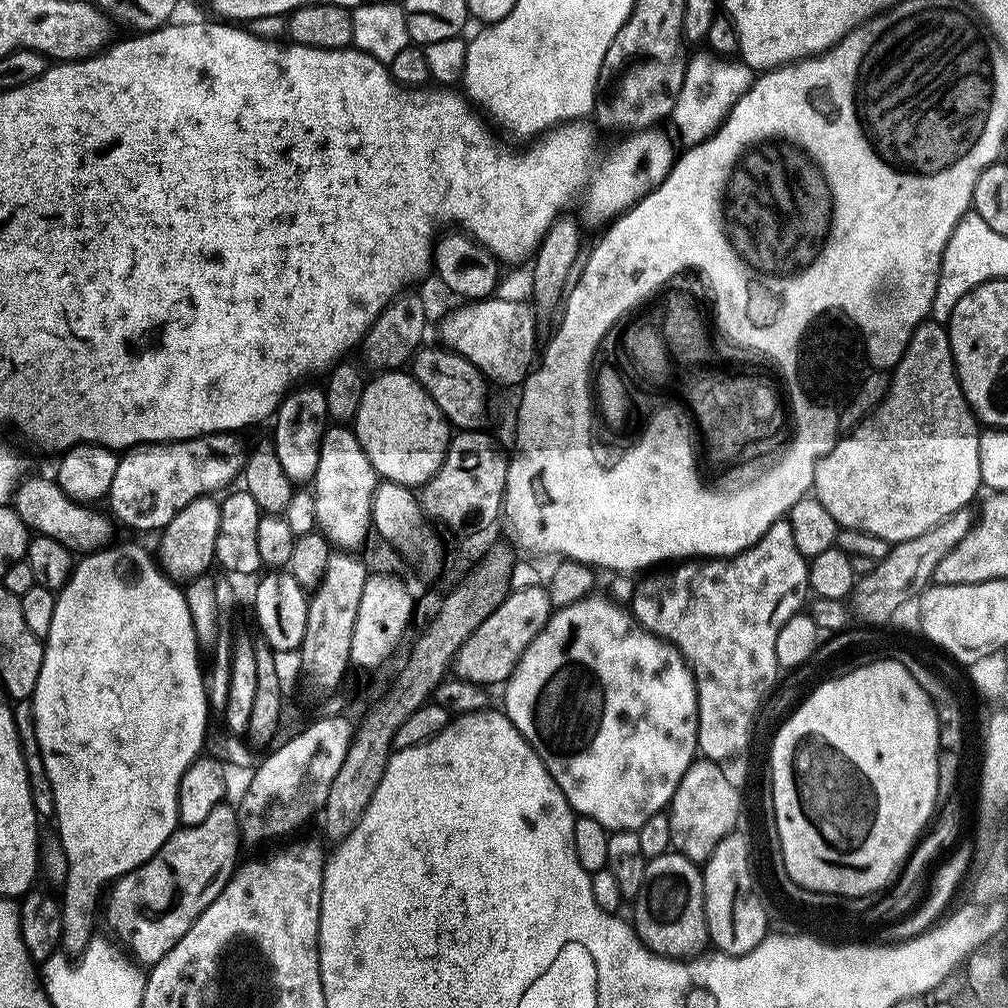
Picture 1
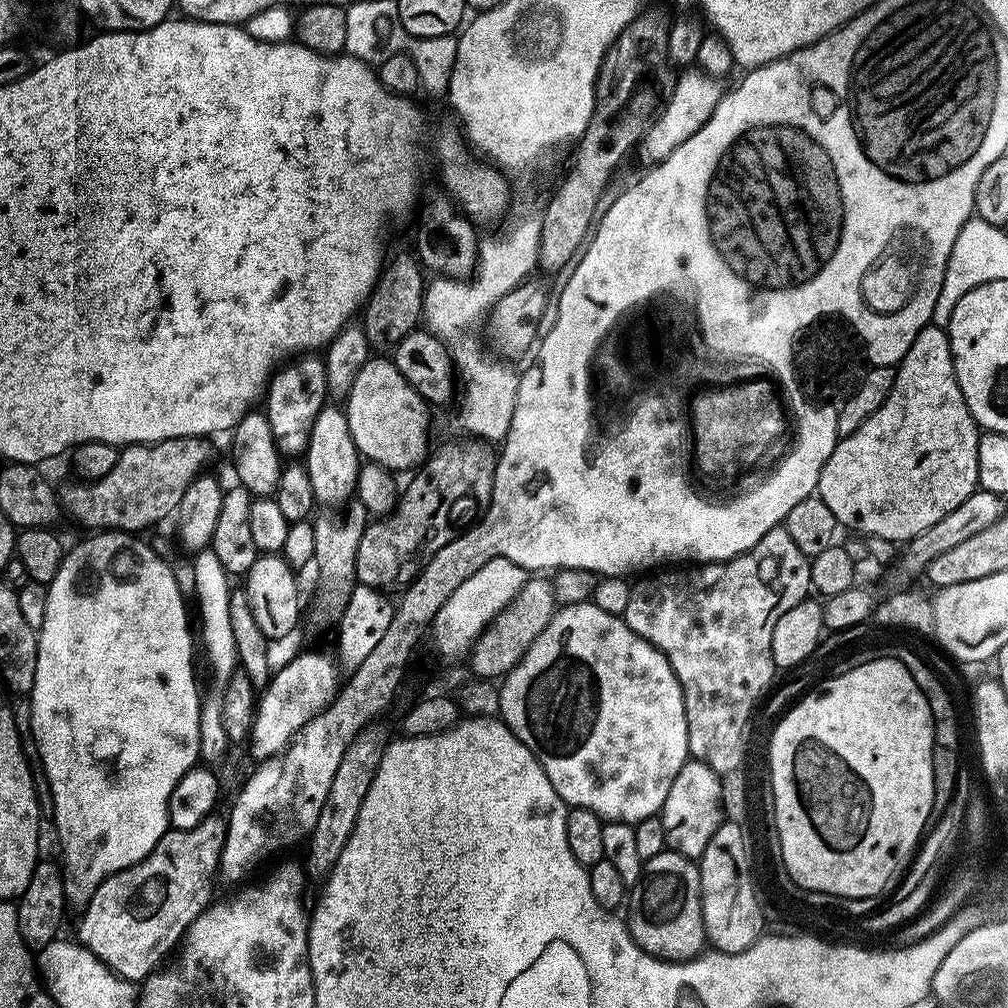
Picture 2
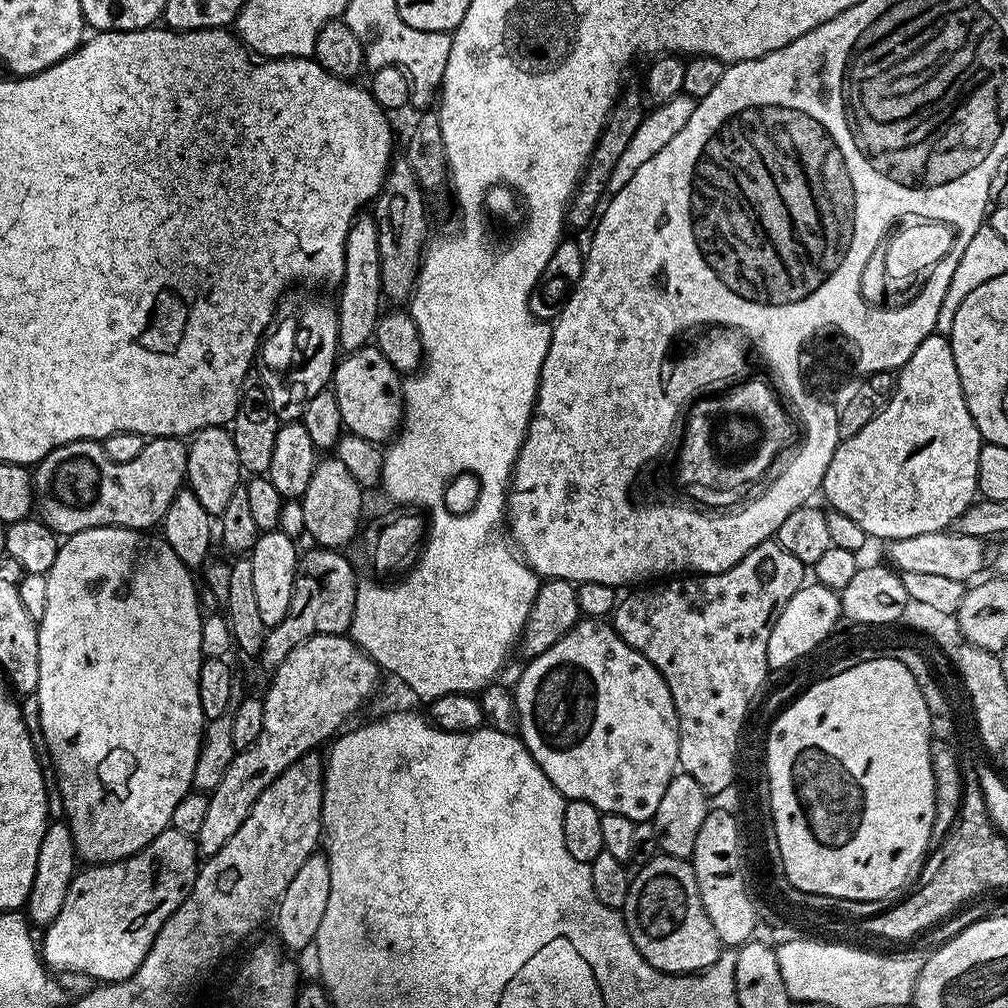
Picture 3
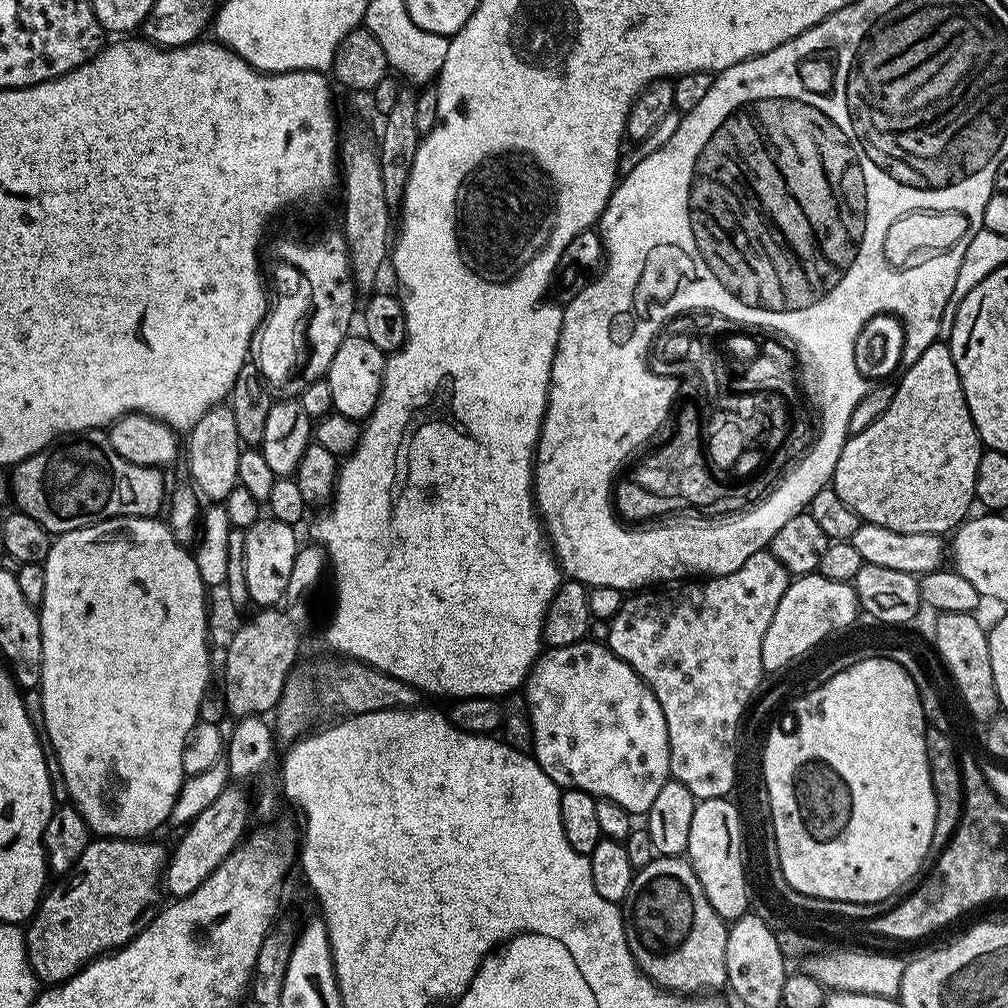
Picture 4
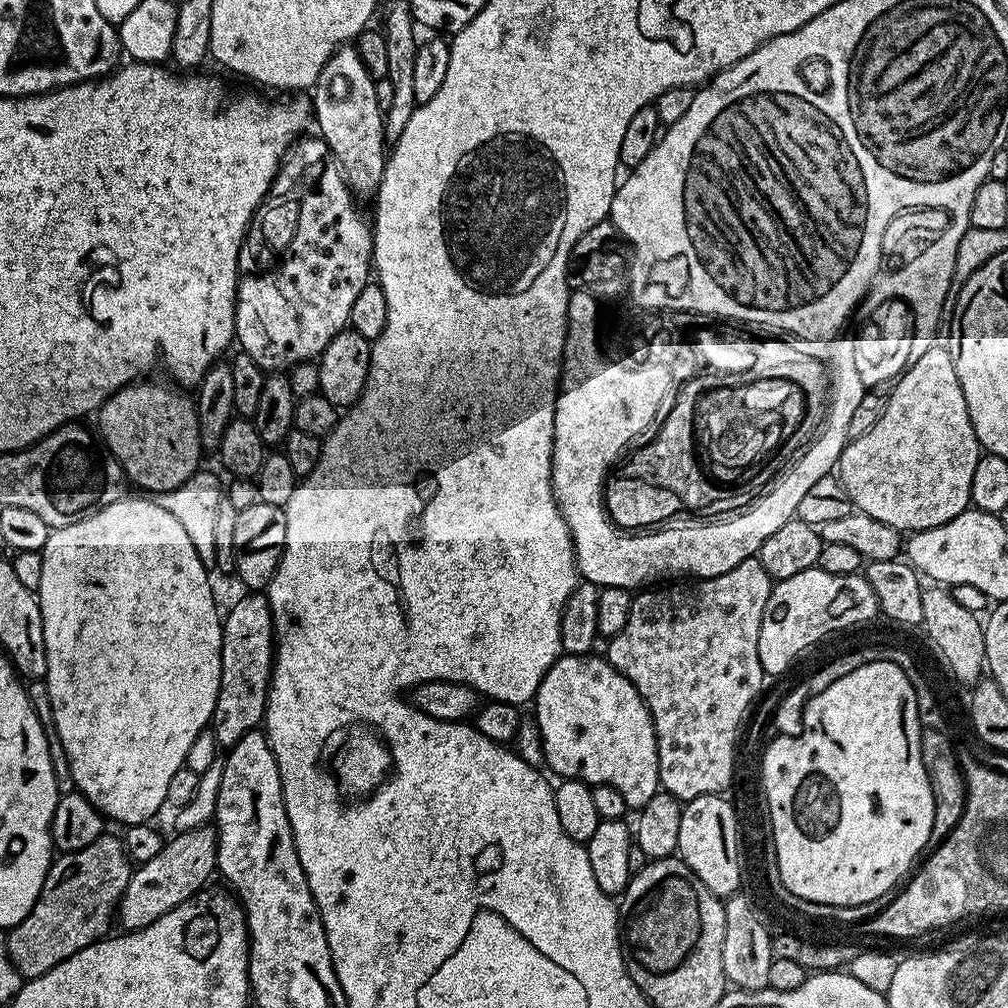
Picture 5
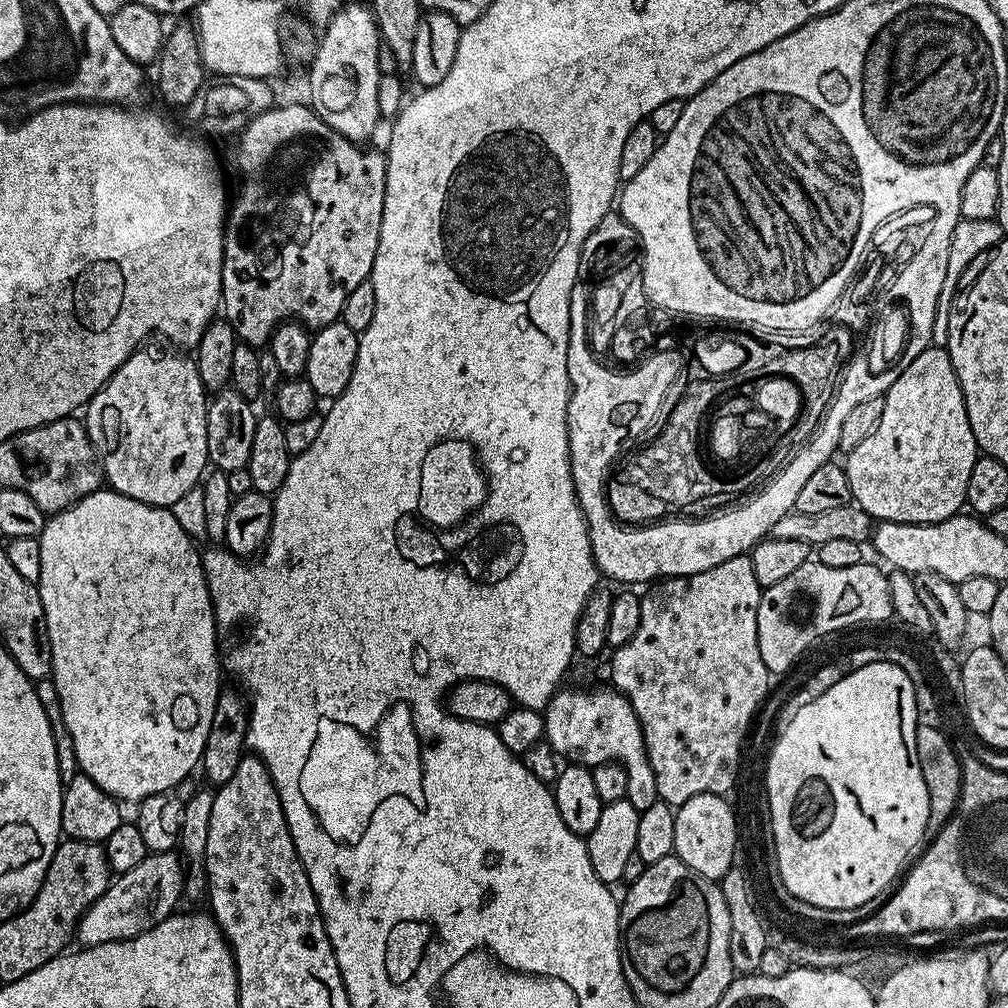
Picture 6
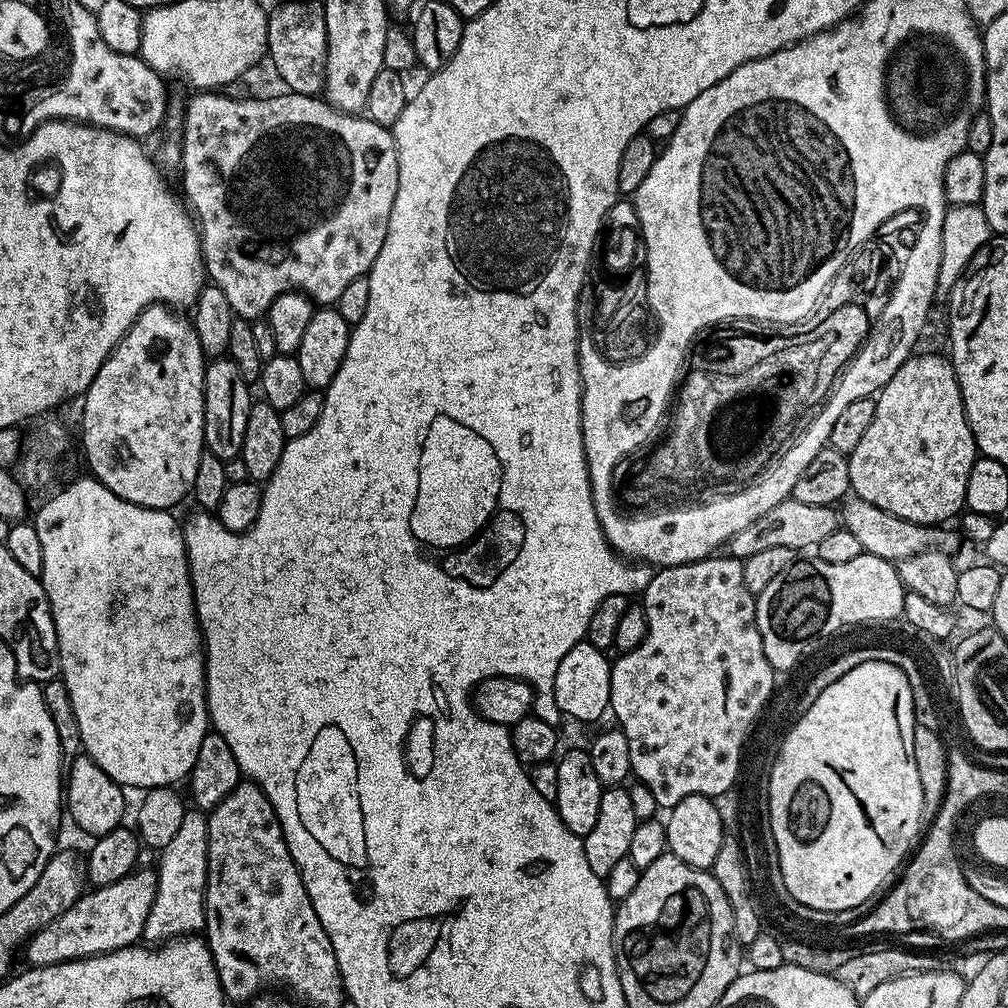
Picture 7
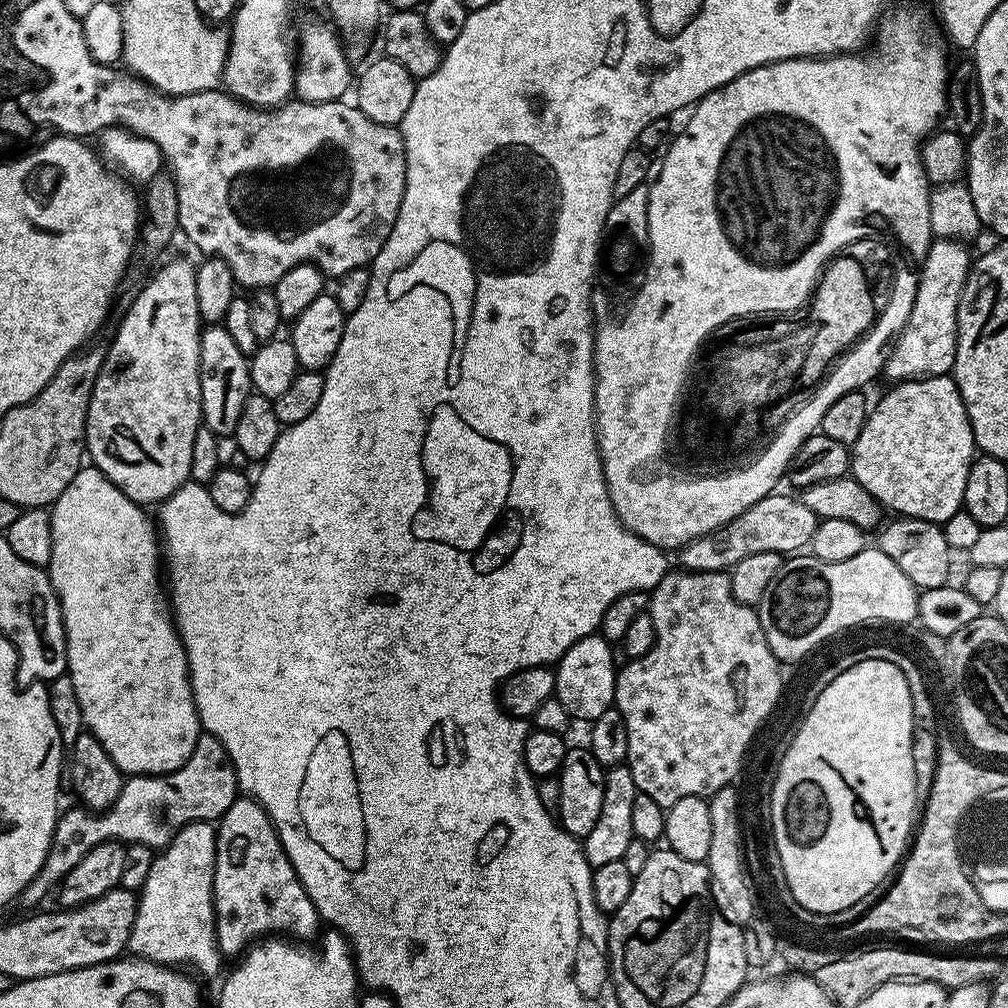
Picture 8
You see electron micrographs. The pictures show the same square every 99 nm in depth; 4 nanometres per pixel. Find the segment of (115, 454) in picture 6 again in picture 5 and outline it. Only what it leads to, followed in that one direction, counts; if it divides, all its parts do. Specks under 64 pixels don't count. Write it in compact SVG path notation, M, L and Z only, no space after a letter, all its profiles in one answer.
M129 382L126 387L119 388L101 408L98 409L100 416L99 435L109 452L122 466L125 477L132 480L140 488L145 488L145 493L157 494L172 491L182 486L190 479L200 464L200 423L196 417L196 406L193 397L183 396L175 387L167 388L164 384L140 384L141 382Z

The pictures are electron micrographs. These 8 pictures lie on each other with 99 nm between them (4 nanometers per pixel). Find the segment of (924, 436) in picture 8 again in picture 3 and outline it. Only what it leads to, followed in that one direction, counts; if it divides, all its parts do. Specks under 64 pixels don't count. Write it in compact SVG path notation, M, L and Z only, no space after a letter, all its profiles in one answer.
M933 334L926 337L924 341L919 342L914 354L911 354L909 360L899 369L896 377L898 377L896 389L893 390L892 397L887 397L886 403L880 408L876 416L871 418L870 422L867 422L866 426L858 431L858 434L841 440L839 446L834 450L834 458L830 458L830 466L826 466L822 489L822 496L828 499L827 507L829 509L841 512L851 521L856 522L868 538L877 536L878 539L884 540L883 542L914 538L918 534L930 534L931 532L951 529L955 525L956 519L968 509L968 505L973 503L978 496L976 483L978 482L978 454L980 453L982 437L970 410L966 406L962 382L958 378L958 366L954 366L951 339L944 334Z

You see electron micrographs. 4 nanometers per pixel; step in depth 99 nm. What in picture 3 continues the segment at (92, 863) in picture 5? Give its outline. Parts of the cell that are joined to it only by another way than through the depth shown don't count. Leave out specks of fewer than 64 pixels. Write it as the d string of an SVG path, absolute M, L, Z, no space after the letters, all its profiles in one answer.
M171 826L132 856L109 864L81 867L70 882L66 902L62 902L58 918L54 918L50 927L43 929L44 944L42 940L38 951L45 965L53 973L81 972L84 976L93 976L96 982L129 980L142 966L164 923L172 917L174 910L178 910L185 896L191 892L197 871L198 845L195 839Z

